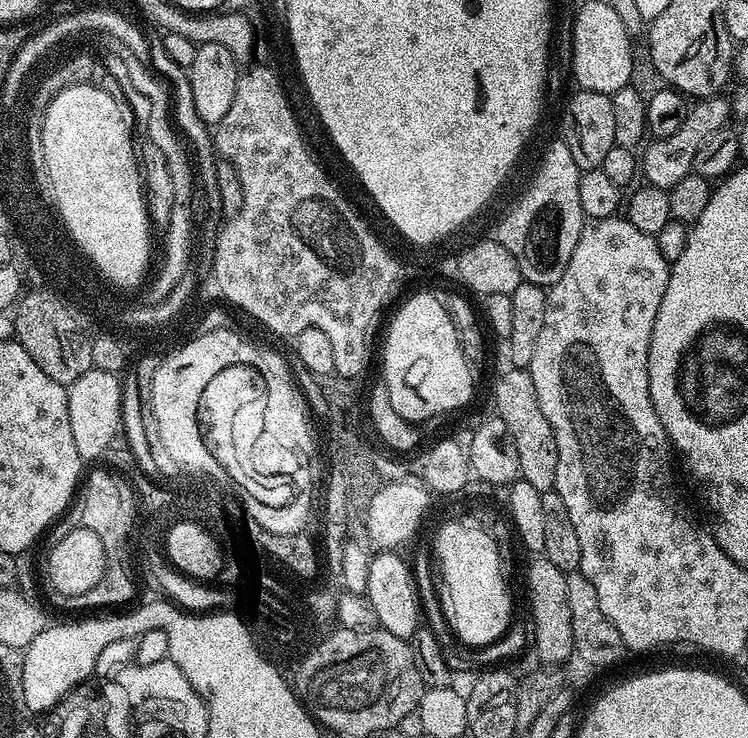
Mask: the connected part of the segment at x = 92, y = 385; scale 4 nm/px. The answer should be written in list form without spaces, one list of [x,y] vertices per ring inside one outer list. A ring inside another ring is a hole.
[[[93,366],[72,384],[67,385],[70,430],[74,433],[74,446],[78,446],[81,461],[96,460],[112,444],[116,432],[121,431],[123,410],[122,380],[115,372]]]

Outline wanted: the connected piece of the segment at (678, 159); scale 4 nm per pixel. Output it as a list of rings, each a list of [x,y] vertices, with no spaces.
[[[717,94],[697,99],[688,109],[686,122],[682,122],[682,126],[678,126],[678,130],[674,130],[674,134],[657,136],[651,141],[652,145],[649,143],[643,149],[644,156],[642,152],[638,160],[639,171],[642,176],[645,176],[643,179],[656,188],[665,190],[678,186],[678,182],[682,182],[682,178],[686,178],[692,173],[694,154],[698,154],[698,150],[702,150],[702,142],[706,142],[706,138],[710,138],[710,134],[725,128],[731,116],[732,105],[723,95]]]

